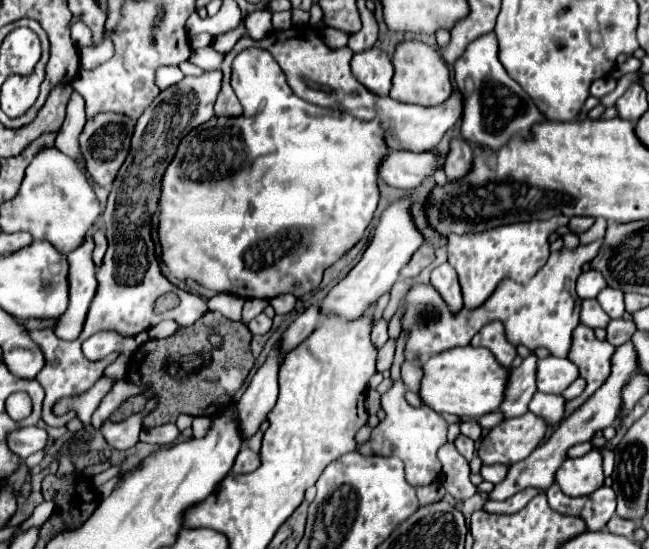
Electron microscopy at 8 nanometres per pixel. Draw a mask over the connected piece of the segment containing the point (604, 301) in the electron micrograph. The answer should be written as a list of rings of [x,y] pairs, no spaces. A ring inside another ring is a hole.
[[[605,288],[599,292],[597,296],[601,308],[611,316],[611,318],[621,318],[625,312],[625,304],[623,304],[623,292],[615,290],[615,288]]]

